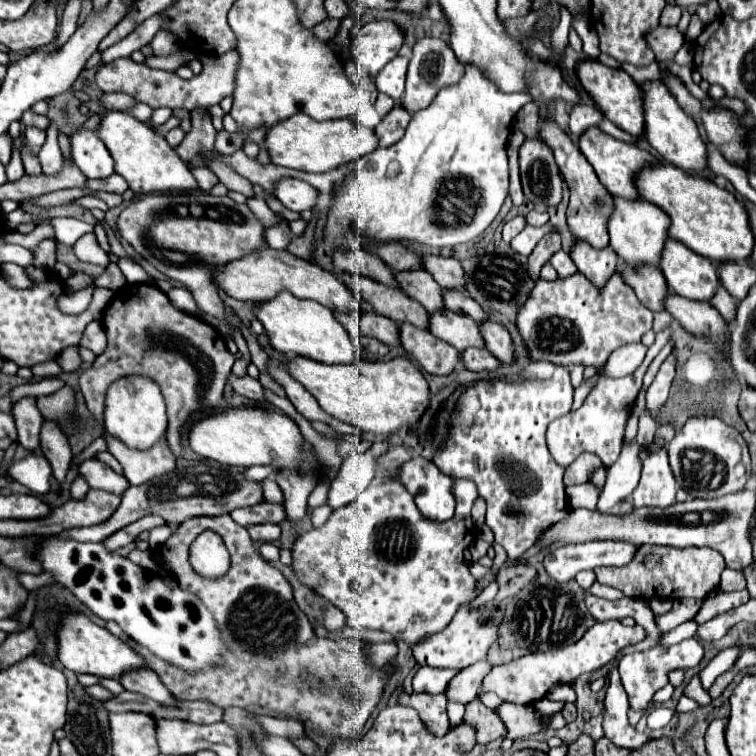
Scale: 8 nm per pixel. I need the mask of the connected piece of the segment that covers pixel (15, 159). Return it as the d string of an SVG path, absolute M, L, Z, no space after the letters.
M12 145L11 167L6 167L7 179L10 182L19 180L25 173L21 155Z

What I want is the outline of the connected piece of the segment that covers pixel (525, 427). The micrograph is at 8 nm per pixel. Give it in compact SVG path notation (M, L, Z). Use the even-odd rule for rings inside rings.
M556 368L554 376L548 380L480 380L456 400L456 408L448 420L448 436L432 458L432 462L444 474L452 478L470 478L476 482L478 494L488 504L486 524L494 532L496 542L504 546L511 560L520 558L538 542L538 538L546 530L562 522L570 512L562 482L564 468L558 466L558 462L550 456L546 448L546 428L552 420L560 418L570 410L572 394L574 390L570 384L570 374L564 368Z

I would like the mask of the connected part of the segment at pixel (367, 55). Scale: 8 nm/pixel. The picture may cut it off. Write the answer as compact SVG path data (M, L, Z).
M374 20L374 22L368 22L368 24L360 26L360 32L352 40L352 58L354 58L356 64L366 68L370 78L374 78L398 54L402 42L404 42L404 34L394 22L388 22L388 20L378 22L378 20Z

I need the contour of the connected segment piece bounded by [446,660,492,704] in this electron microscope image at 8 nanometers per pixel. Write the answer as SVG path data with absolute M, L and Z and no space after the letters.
M486 660L464 668L458 676L452 678L452 682L446 690L446 698L462 702L462 704L468 704L470 700L474 700L478 694L478 688L482 686L482 680L490 672L490 668L492 668L492 664Z

